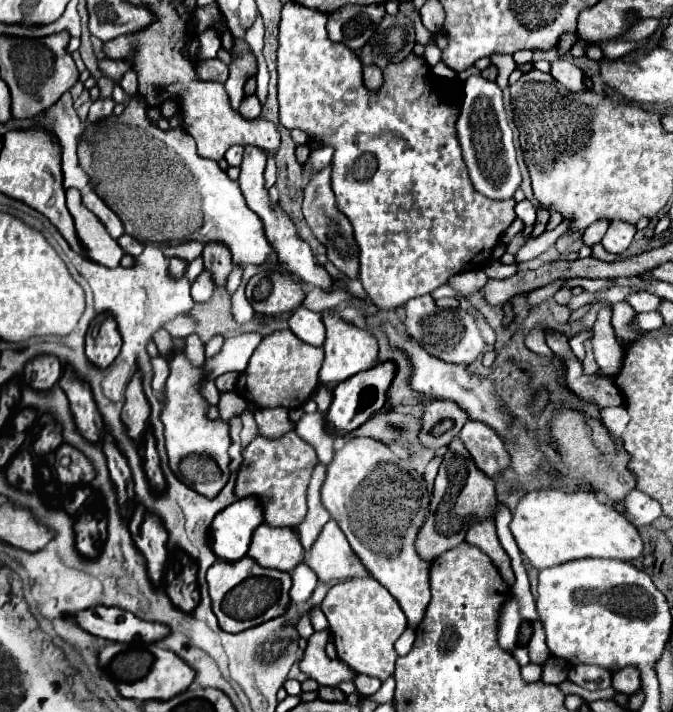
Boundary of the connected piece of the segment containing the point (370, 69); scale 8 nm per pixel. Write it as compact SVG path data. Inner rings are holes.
M366 66L364 68L364 84L370 90L380 88L380 84L382 84L382 70L378 66Z

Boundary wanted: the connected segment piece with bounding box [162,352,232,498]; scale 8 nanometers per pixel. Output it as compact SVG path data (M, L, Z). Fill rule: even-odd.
M176 352L170 360L170 376L166 382L166 402L164 402L164 410L162 410L162 422L164 422L164 436L166 436L166 450L170 456L170 468L172 472L178 476L178 456L192 456L192 454L202 454L202 456L210 456L222 470L222 476L210 484L202 484L202 496L206 498L214 498L218 496L218 492L226 486L228 478L230 478L230 456L228 456L228 448L230 448L230 436L228 436L228 424L222 420L208 420L206 418L206 406L208 402L200 396L198 386L204 380L204 368L194 368L184 352Z

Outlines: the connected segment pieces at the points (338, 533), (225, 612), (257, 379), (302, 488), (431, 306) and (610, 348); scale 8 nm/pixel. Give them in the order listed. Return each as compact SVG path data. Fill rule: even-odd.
M334 520L326 522L326 528L322 528L310 550L310 558L304 562L316 572L320 582L328 582L332 578L354 578L366 572L364 564L354 554L344 532Z
M244 556L242 560L236 560L236 562L218 560L214 566L208 568L206 580L210 588L210 598L212 598L212 610L218 618L218 624L222 630L232 632L232 634L258 626L266 620L278 618L292 604L290 574L280 572L280 570L262 568L260 564L254 564L254 558L250 556Z
M276 330L262 338L258 348L254 350L242 378L246 382L246 390L258 408L302 408L320 386L318 372L322 368L322 348L310 346L294 336L290 330Z
M288 432L282 438L264 438L258 436L256 440L252 440L248 444L248 448L242 452L244 462L240 466L238 478L236 478L236 496L238 498L246 498L250 494L258 496L262 506L264 506L264 522L270 526L298 526L304 516L306 516L306 488L308 488L308 480L312 474L312 468L316 464L316 452L310 444L306 444L296 432Z
M418 296L414 300L406 302L406 332L410 338L414 338L428 354L444 360L444 362L454 362L454 364L470 364L476 360L482 350L484 350L484 340L472 322L472 318L464 310L450 310L450 308L440 308L434 304L432 296Z
M602 306L592 326L592 346L594 346L594 356L600 370L604 374L618 374L622 366L624 350L616 340L614 328L610 324L610 316L612 316L612 308Z

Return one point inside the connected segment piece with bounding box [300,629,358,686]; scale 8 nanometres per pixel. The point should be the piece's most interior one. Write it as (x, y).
(316, 664)

